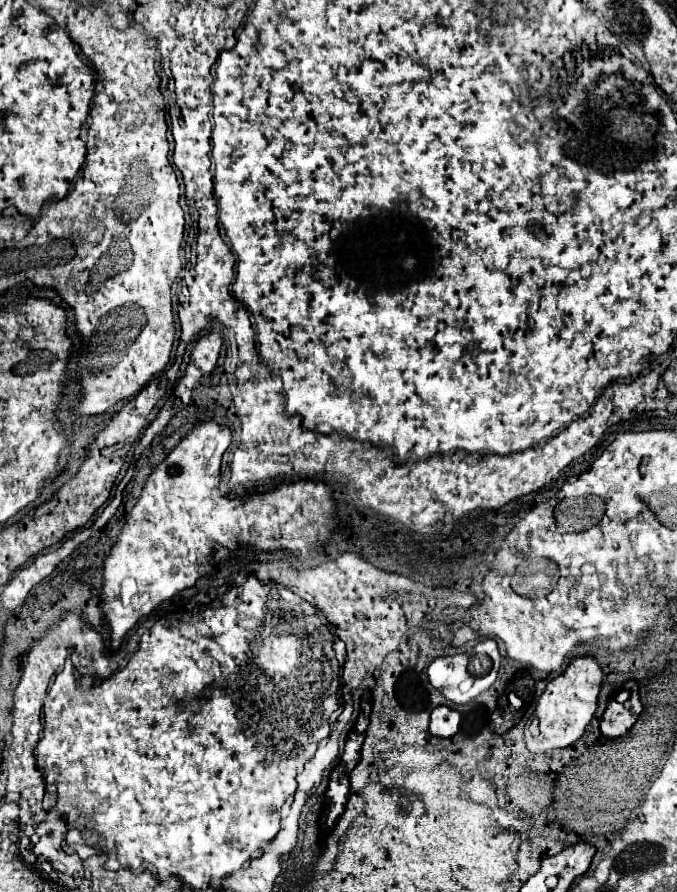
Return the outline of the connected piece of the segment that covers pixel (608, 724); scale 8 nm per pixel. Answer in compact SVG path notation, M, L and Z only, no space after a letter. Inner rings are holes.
M630 698L628 702L620 704L620 702L608 702L608 708L602 716L602 722L600 722L600 730L604 736L608 738L616 738L616 736L622 736L626 734L632 724L636 722L636 718L640 716L642 712L642 704L638 702L638 698Z

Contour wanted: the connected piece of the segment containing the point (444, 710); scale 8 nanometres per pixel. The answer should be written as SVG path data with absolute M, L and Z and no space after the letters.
M436 706L430 714L430 732L440 738L452 738L460 728L460 712L448 706Z

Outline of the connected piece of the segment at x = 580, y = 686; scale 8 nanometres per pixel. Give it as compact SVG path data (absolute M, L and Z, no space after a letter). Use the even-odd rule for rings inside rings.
M594 656L572 658L564 674L560 678L550 680L544 694L538 700L538 706L530 720L528 736L526 736L528 750L538 754L538 752L570 746L570 742L576 742L584 734L590 718L596 712L600 684L602 684L602 668Z

